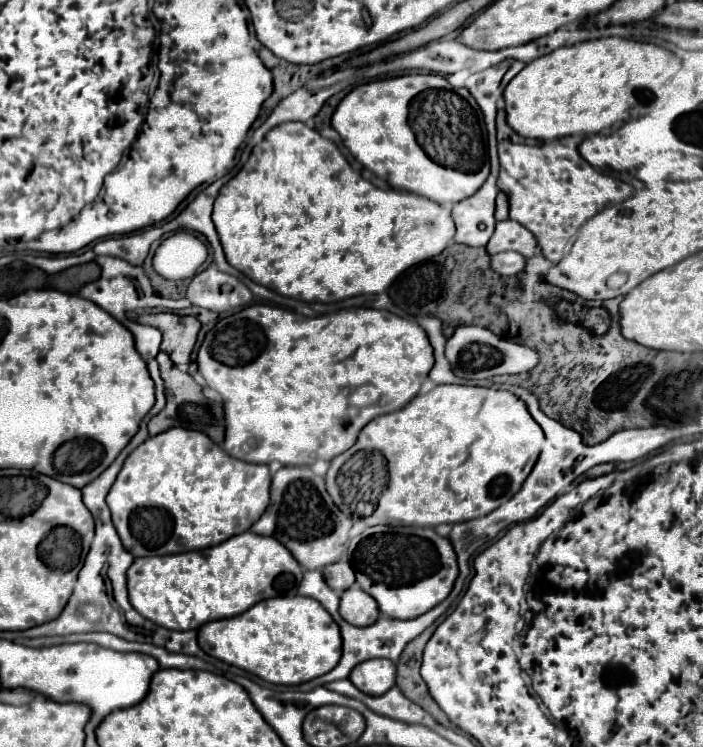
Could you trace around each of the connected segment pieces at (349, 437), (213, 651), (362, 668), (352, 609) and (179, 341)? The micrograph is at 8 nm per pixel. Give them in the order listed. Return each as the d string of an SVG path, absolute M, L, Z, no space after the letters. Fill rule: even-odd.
M251 305L251 307L245 307L233 315L217 321L217 325L205 335L205 341L201 343L197 363L199 363L199 371L203 373L207 385L211 389L215 389L223 399L225 421L227 421L227 433L225 433L223 445L231 457L251 461L251 463L267 463L267 465L271 461L279 461L281 465L313 465L319 459L331 461L333 457L347 451L357 441L359 431L375 417L403 409L419 393L423 381L429 375L429 369L433 367L433 347L429 343L427 333L415 321L397 317L397 315L393 315L389 311L381 311L381 309L351 307L351 309L341 309L337 313L331 313L331 315L303 317L295 311L287 311L287 309L281 309L275 305Z
M301 595L265 599L237 617L211 621L209 625L203 625L199 629L199 645L207 655L213 655L235 667L241 667L261 677L263 681L275 683L275 685L299 685L323 673L329 673L341 659L341 653L343 653L341 643L343 639L339 633L339 625L333 621L329 613L325 613L325 607L319 601L301 597Z
M369 659L357 665L349 679L367 695L381 695L395 685L395 663L389 659Z
M351 587L341 595L341 617L357 627L373 625L379 619L379 607L371 595L359 587Z
M129 313L129 319L159 329L163 333L161 351L165 351L177 365L189 363L197 335L201 331L201 323L195 317L181 317L175 313L159 313L159 315Z

